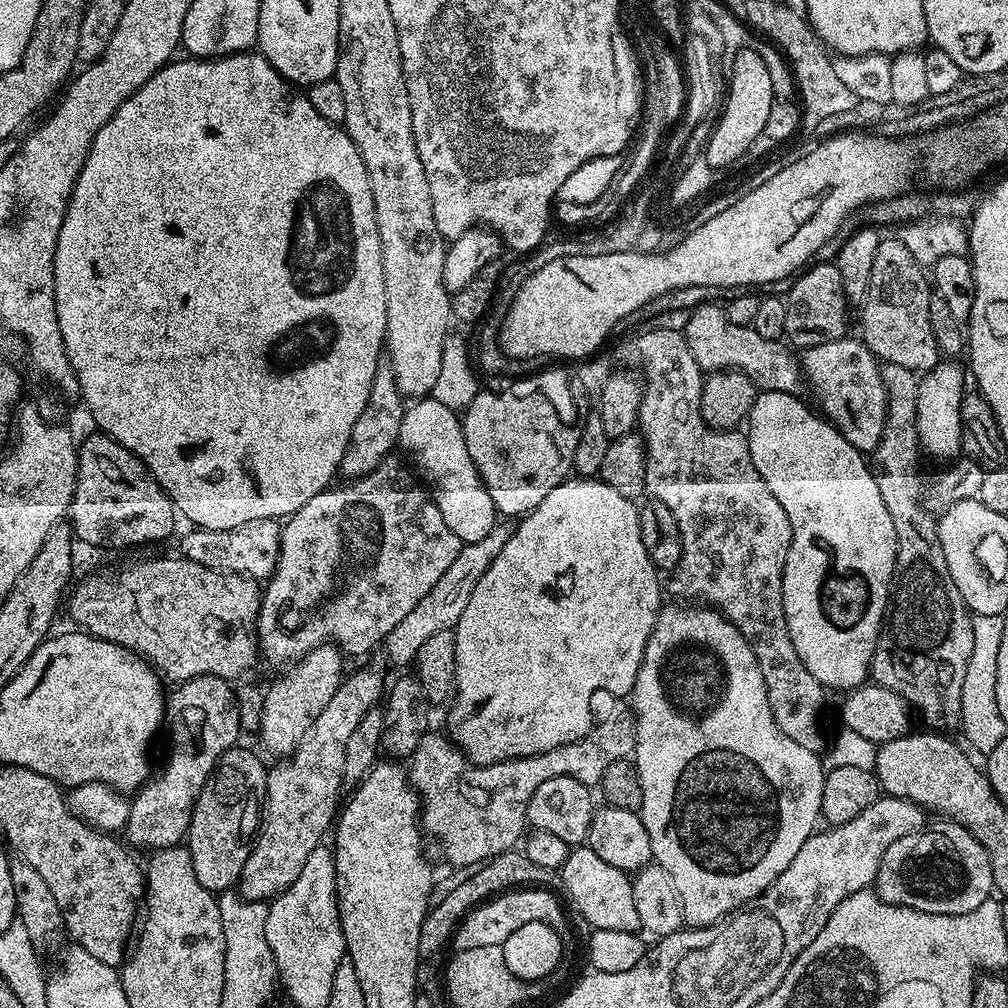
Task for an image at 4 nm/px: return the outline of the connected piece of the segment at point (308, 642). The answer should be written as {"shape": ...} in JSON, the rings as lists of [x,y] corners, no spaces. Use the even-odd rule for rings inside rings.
{"shape":[[[385,462],[370,474],[360,477],[359,480],[345,483],[343,485],[345,488],[333,487],[331,490],[314,494],[314,498],[310,498],[310,502],[306,502],[306,506],[302,506],[297,512],[293,512],[291,516],[287,517],[280,534],[280,557],[276,559],[276,569],[272,571],[272,575],[266,581],[260,602],[260,616],[256,620],[258,652],[261,657],[265,656],[270,663],[291,665],[321,644],[331,644],[349,657],[351,657],[350,655],[366,655],[375,644],[376,647],[383,645],[390,630],[394,630],[394,626],[398,626],[398,622],[402,622],[402,618],[406,618],[406,614],[410,614],[410,610],[414,610],[414,606],[418,606],[418,602],[422,602],[422,598],[426,598],[426,594],[430,594],[430,590],[434,590],[434,582],[438,582],[438,578],[442,578],[442,574],[446,574],[450,562],[454,562],[454,558],[458,558],[458,550],[462,545],[458,534],[454,534],[454,530],[450,530],[450,526],[446,526],[445,520],[442,519],[442,510],[438,510],[435,500],[421,487],[415,475],[412,477],[406,469],[399,468],[398,465],[392,463]],[[279,628],[284,632],[289,632],[292,636],[272,636],[272,632],[278,631]]]}

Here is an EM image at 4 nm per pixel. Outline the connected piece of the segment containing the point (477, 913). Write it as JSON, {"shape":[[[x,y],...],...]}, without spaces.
{"shape":[[[525,886],[513,888],[500,895],[491,897],[483,904],[476,905],[452,933],[451,947],[456,952],[474,950],[474,946],[502,946],[514,930],[522,926],[530,926],[530,922],[542,922],[550,926],[562,938],[567,937],[568,920],[564,917],[564,908],[560,905],[558,897],[544,886]]]}

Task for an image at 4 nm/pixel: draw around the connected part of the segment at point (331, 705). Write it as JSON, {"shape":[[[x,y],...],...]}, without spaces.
{"shape":[[[360,668],[353,676],[341,679],[340,689],[330,698],[326,710],[318,714],[306,738],[291,756],[269,771],[260,826],[238,885],[239,895],[245,900],[268,902],[279,896],[302,874],[310,850],[321,847],[320,839],[333,827],[338,812],[336,799],[344,788],[346,741],[365,714],[381,703],[385,692],[383,674],[372,668]]]}

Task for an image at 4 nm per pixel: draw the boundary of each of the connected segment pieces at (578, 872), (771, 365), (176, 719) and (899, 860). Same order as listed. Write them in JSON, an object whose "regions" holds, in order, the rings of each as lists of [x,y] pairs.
{"regions":[[[[586,846],[573,847],[563,868],[559,869],[558,880],[561,885],[564,883],[577,914],[589,924],[589,929],[614,930],[618,934],[636,934],[636,931],[641,931],[629,873],[618,870],[618,866],[610,866],[610,862],[598,858],[594,850]]],[[[716,302],[693,308],[688,317],[689,320],[682,325],[684,341],[701,372],[741,372],[756,384],[757,389],[766,392],[795,393],[799,384],[801,387],[802,364],[797,353],[787,343],[762,338],[762,334],[758,334],[750,326],[734,326],[727,311],[721,305],[719,308]]],[[[196,676],[173,688],[176,689],[166,700],[169,760],[157,776],[155,773],[135,793],[136,801],[131,801],[128,820],[122,829],[123,839],[133,849],[145,848],[148,854],[175,848],[187,837],[202,786],[206,786],[218,758],[222,758],[226,750],[237,747],[239,740],[236,739],[242,736],[236,694],[229,681],[221,677]]],[[[940,822],[937,828],[925,827],[919,832],[898,838],[878,866],[874,891],[885,904],[913,908],[926,914],[968,914],[993,895],[990,858],[961,824]]]]}

